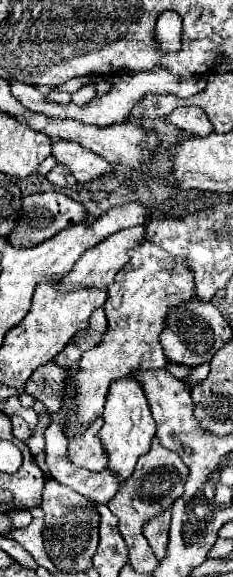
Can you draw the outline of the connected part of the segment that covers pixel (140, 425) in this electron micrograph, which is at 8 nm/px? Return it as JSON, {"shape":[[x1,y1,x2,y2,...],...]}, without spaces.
{"shape":[[127,375,127,377,111,383,107,401,105,401,105,411,101,417,105,423,99,431,99,437,101,437,105,453,109,457,109,469,115,471,121,477,121,481,125,481,133,473,139,455,145,455,149,451,151,441,157,431,145,391,143,391,143,387,139,387,139,381,133,375]]}

